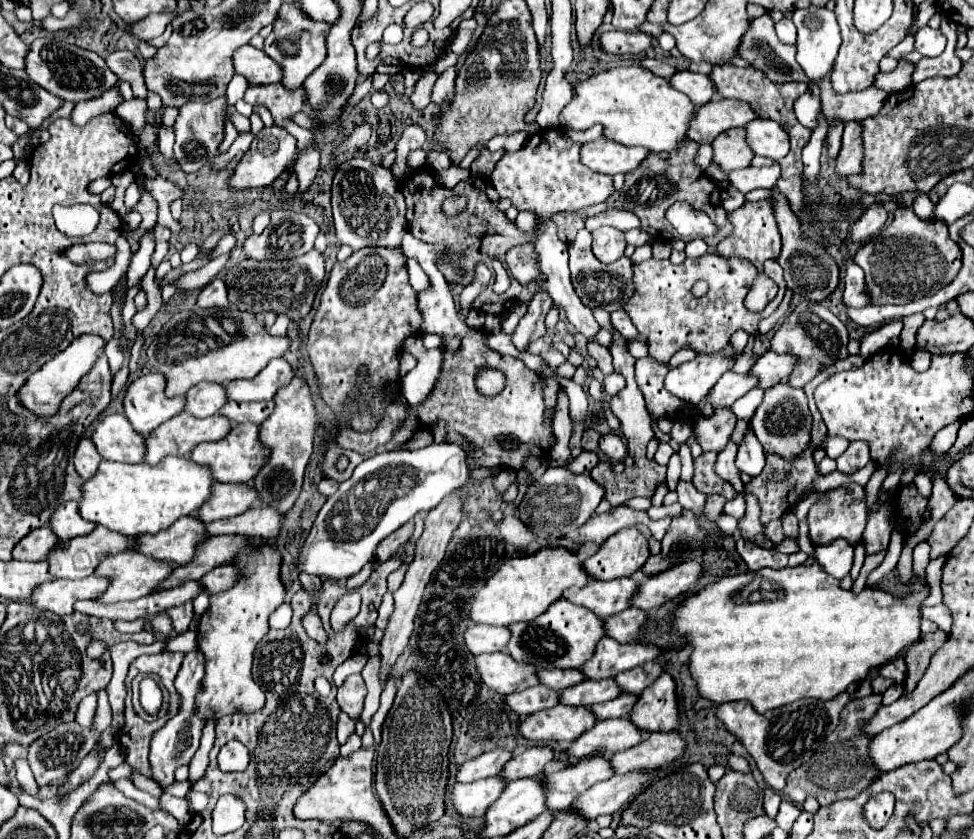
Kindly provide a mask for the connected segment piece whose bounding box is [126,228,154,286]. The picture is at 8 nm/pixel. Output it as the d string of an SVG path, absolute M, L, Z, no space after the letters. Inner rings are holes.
M150 228L142 240L140 240L140 248L138 252L132 256L132 262L130 262L130 268L128 268L128 286L136 284L146 272L148 272L148 266L150 266L150 256L152 256L152 250L154 250L154 228Z

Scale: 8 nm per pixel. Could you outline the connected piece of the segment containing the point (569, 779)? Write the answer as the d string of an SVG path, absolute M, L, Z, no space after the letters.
M592 756L582 758L578 764L568 766L566 770L546 774L544 782L548 788L548 808L550 810L568 810L568 806L596 782L604 782L614 776L614 768L608 758Z

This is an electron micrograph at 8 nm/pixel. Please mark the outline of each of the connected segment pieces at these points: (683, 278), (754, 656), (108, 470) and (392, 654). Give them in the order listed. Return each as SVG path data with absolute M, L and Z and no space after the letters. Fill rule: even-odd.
M704 254L700 258L686 258L680 266L672 264L670 260L650 258L642 264L634 264L632 270L634 270L634 278L632 278L634 294L622 306L622 310L630 316L636 330L642 336L646 336L654 352L654 358L660 362L668 362L672 354L686 344L690 344L696 352L712 354L722 350L738 328L744 328L750 334L756 332L758 320L770 316L778 308L786 290L784 270L776 260L768 260L764 264L764 274L778 284L778 294L774 300L766 304L762 312L756 314L744 306L744 300L754 280L758 278L758 270L750 262L740 260L736 256L724 258L724 256ZM696 280L706 280L710 286L710 290L702 298L694 298L690 294L690 288Z
M807 520L799 521L799 548L808 554L808 559L804 564L796 566L796 568L780 568L780 570L774 570L774 568L762 568L758 572L746 572L746 574L740 574L740 576L730 576L730 578L722 578L720 582L716 584L710 584L706 586L704 590L700 590L698 594L694 594L692 598L688 598L676 612L674 612L674 630L678 634L684 634L690 644L694 644L694 652L690 656L690 672L694 676L694 680L698 682L698 692L700 696L712 700L712 702L732 702L732 700L746 700L750 702L760 714L766 712L766 710L774 710L774 708L780 708L784 704L790 704L794 700L800 700L800 698L822 698L822 700L830 700L830 698L836 698L838 694L842 694L852 682L860 682L868 676L868 672L872 668L880 668L884 662L890 662L892 658L896 658L900 652L908 650L908 646L916 644L920 640L920 608L922 608L922 602L929 594L929 587L927 586L920 592L912 592L912 594L906 594L906 596L896 596L896 594L890 594L886 590L880 590L880 588L864 588L860 594L854 594L852 590L844 590L840 588L840 582L828 574L824 574L824 570L820 570L820 566L816 564L814 560L814 546L808 537L808 523Z
M190 456L164 458L158 466L120 464L104 460L92 480L84 482L80 514L84 520L106 526L124 536L156 534L170 528L178 518L196 514L210 498L214 476L210 466L192 462Z
M456 498L456 500L444 500L440 506L436 506L434 510L430 510L428 516L426 516L424 532L422 532L420 540L416 542L414 560L408 566L408 572L406 572L406 578L404 578L402 586L394 592L394 606L396 608L394 608L394 614L390 616L390 622L388 622L386 630L384 630L384 638L380 642L380 656L382 656L380 678L382 680L386 680L386 676L394 668L398 656L404 652L404 648L408 644L408 638L410 638L410 634L414 630L414 616L416 616L418 606L422 602L422 592L424 592L426 584L430 582L432 572L442 562L444 552L446 552L446 542L452 538L452 532L458 528L460 520L462 520L462 500L460 498Z

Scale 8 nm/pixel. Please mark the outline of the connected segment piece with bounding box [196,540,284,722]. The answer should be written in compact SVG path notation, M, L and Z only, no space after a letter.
M266 540L260 548L242 550L238 558L244 558L242 568L246 570L246 578L226 592L210 594L210 606L198 622L198 650L204 654L206 674L202 680L202 688L196 694L196 714L204 722L218 722L226 714L254 714L264 708L264 690L252 678L252 658L256 644L268 632L268 616L284 602L284 586L278 576L280 552L276 550L276 540Z

